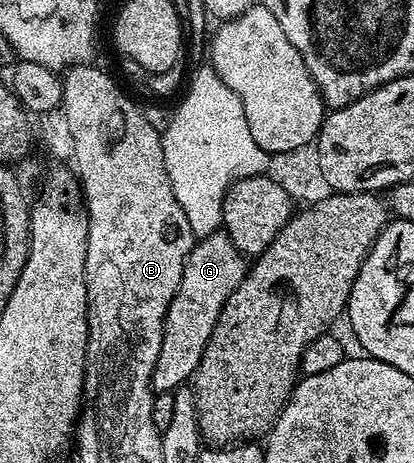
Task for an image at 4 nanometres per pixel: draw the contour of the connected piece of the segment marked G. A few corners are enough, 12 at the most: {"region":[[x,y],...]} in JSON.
{"region":[[194,241],[167,308],[154,391],[192,379],[246,255]]}

